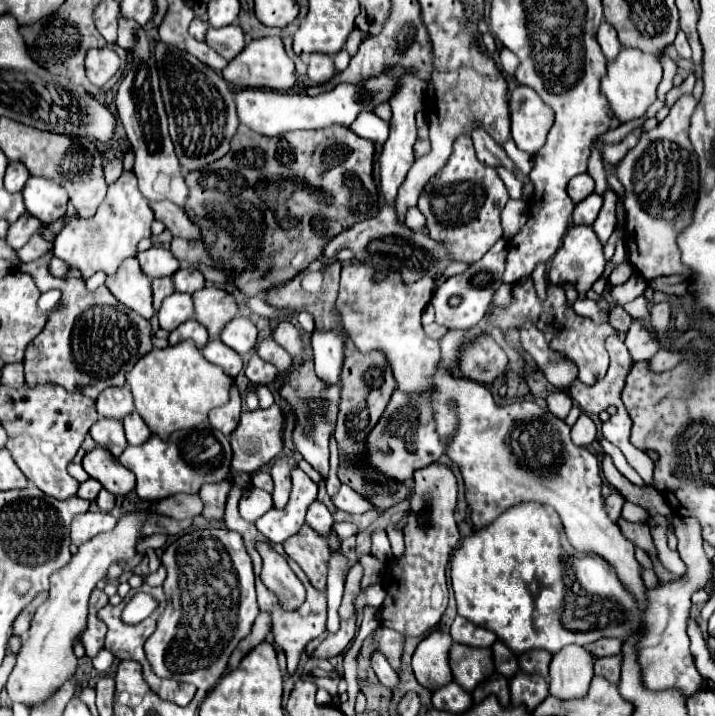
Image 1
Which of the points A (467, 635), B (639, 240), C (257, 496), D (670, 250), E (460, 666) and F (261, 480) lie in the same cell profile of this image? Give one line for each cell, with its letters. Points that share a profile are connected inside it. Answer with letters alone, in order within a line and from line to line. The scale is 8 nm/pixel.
A
B D
C
E
F

